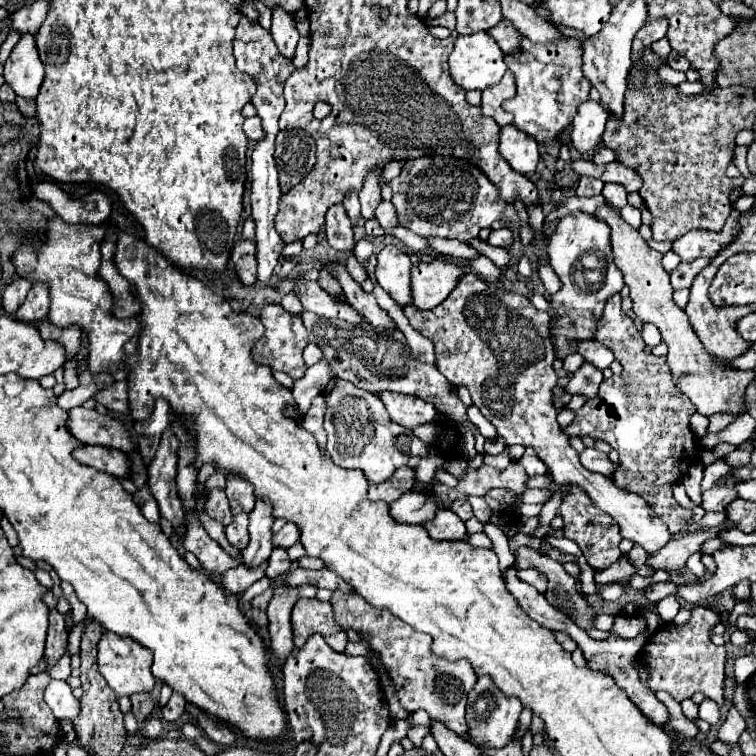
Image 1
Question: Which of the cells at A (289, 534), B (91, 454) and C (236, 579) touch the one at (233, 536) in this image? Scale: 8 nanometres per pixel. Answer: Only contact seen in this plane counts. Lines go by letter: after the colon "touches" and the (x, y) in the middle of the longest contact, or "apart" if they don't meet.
A: apart
B: apart
C: apart

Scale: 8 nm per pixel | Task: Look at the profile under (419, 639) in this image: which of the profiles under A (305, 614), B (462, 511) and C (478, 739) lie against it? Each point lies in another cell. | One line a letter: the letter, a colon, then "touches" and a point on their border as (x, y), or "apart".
A: touches (333, 618)
B: apart
C: touches (465, 707)

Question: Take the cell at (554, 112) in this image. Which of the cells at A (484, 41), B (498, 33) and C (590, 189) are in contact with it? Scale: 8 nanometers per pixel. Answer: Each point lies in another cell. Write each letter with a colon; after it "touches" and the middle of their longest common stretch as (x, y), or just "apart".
A: touches (505, 63)
B: touches (520, 50)
C: apart

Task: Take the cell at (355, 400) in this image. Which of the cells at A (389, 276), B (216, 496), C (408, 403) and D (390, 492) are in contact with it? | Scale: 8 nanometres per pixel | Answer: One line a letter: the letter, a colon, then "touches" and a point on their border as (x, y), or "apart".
A: apart
B: apart
C: touches (390, 416)
D: touches (388, 478)

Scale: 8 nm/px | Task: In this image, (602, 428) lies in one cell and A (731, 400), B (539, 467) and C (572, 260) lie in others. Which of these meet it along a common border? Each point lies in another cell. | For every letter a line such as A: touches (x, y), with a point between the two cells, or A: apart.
A: touches (677, 387)
B: apart
C: touches (601, 313)

